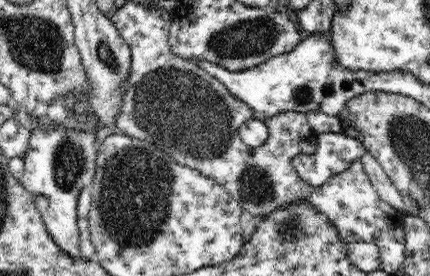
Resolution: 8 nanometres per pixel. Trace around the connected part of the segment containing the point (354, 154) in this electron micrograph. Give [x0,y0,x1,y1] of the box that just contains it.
[291,133,366,186]

